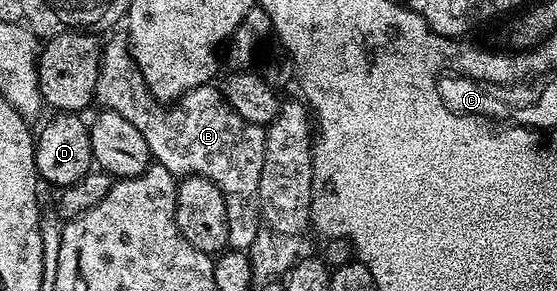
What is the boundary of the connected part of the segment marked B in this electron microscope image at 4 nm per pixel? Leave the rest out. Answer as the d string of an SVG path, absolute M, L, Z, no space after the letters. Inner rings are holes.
M113 31L108 34L109 38L104 38L101 46L101 66L99 67L99 79L97 80L97 96L95 98L96 104L101 109L110 109L119 115L123 115L123 119L127 119L127 123L131 123L139 130L139 135L143 135L143 139L147 139L147 147L151 154L152 160L156 164L167 167L167 171L176 175L178 178L182 177L206 177L211 179L211 183L215 183L215 187L219 187L219 191L223 191L223 199L227 203L227 227L229 228L229 249L240 249L248 251L250 247L256 245L257 234L259 232L259 214L257 211L257 192L259 191L259 175L263 175L263 151L265 150L265 131L266 126L256 125L255 123L247 123L247 119L243 119L243 115L239 115L233 108L229 106L228 101L225 100L224 92L220 88L217 89L213 83L206 83L195 87L184 97L180 98L176 103L170 104L166 107L162 102L157 101L149 93L147 83L143 79L143 75L139 71L136 61L133 59L133 54L129 47L128 32Z

